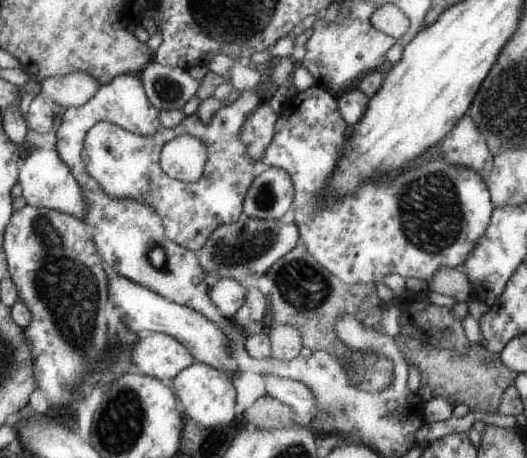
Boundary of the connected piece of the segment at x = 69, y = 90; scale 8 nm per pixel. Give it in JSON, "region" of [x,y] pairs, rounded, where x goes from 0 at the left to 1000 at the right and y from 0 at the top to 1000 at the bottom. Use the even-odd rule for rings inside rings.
{"region":[[[146,159],[83,170],[74,177],[76,205],[120,240],[133,231],[154,231],[169,223],[190,199],[192,183],[169,159]]]}

